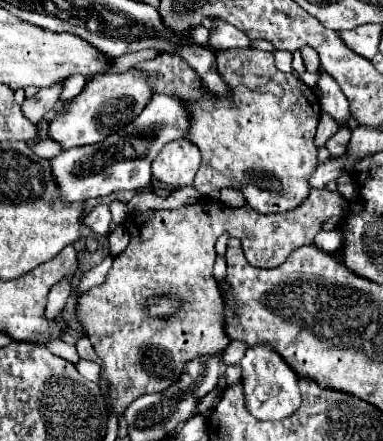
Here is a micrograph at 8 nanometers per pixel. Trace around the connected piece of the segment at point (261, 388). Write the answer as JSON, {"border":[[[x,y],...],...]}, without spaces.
{"border":[[[263,342],[251,346],[241,360],[241,368],[247,408],[257,420],[283,420],[301,406],[297,374],[287,366],[287,362],[283,362],[283,358],[279,358],[279,354],[275,354],[275,350],[271,350],[271,346]]]}

